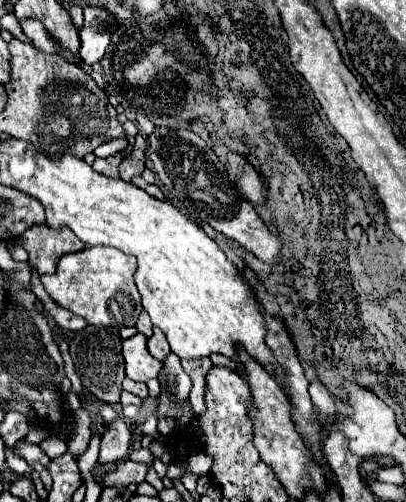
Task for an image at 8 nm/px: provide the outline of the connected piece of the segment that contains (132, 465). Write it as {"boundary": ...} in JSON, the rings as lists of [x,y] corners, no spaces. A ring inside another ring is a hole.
{"boundary":[[[123,460],[117,464],[113,472],[105,472],[97,478],[97,482],[105,486],[127,486],[127,484],[141,484],[147,474],[147,464],[143,462],[133,462],[133,460]]]}

